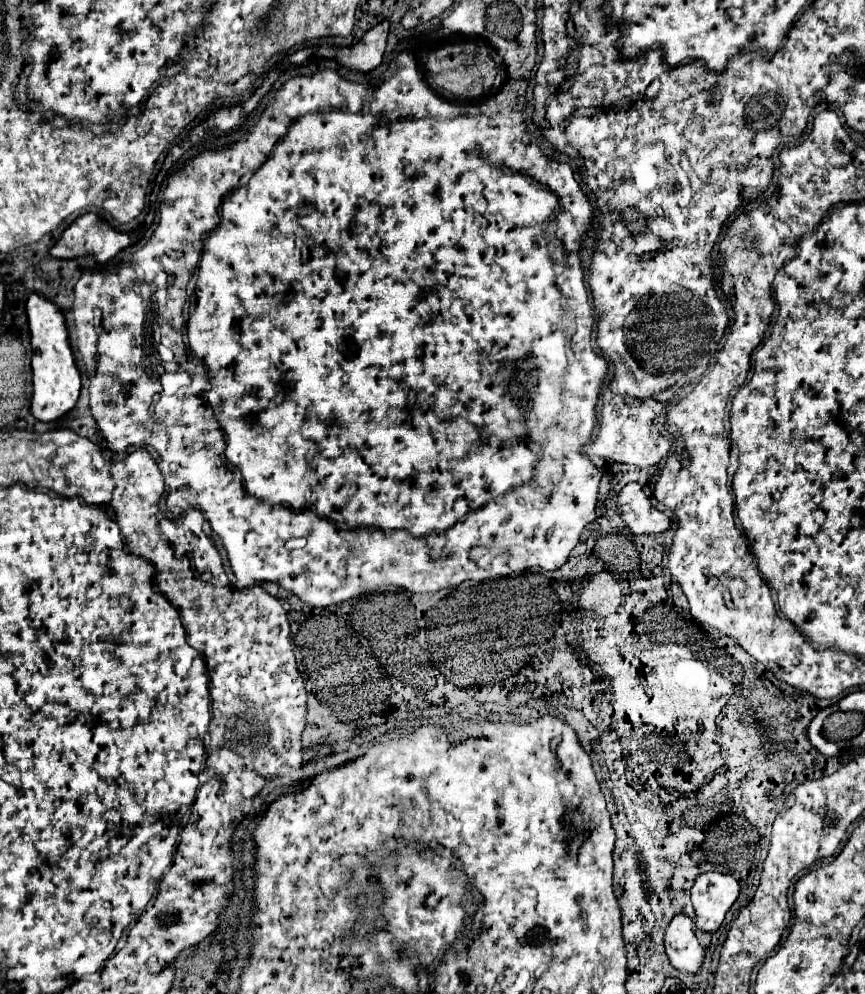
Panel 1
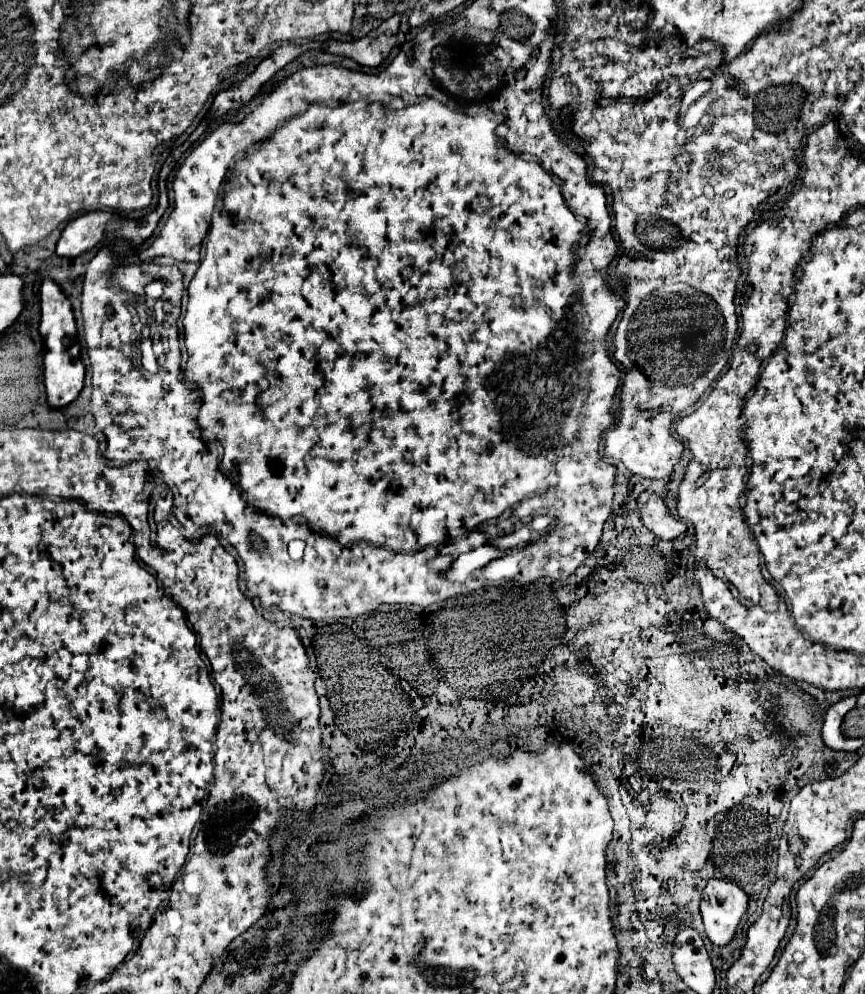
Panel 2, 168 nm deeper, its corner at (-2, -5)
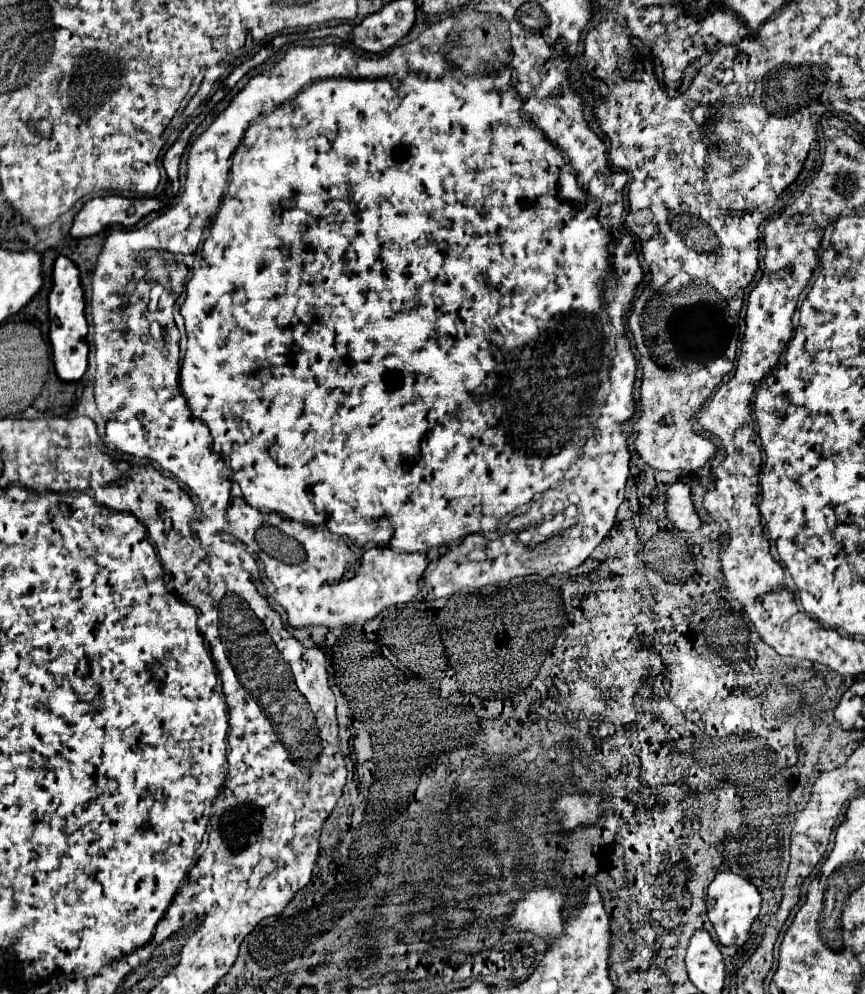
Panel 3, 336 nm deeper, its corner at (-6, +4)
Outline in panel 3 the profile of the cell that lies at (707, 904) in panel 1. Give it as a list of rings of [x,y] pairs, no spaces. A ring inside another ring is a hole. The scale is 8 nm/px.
[[[719,872],[707,892],[707,910],[719,942],[723,946],[743,946],[749,940],[751,924],[761,912],[761,894],[749,880],[731,872]]]

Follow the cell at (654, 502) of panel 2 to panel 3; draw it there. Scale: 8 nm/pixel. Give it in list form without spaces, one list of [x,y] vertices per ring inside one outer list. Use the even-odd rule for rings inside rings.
[[[677,482],[667,490],[667,518],[683,532],[695,532],[701,526],[687,484]]]

